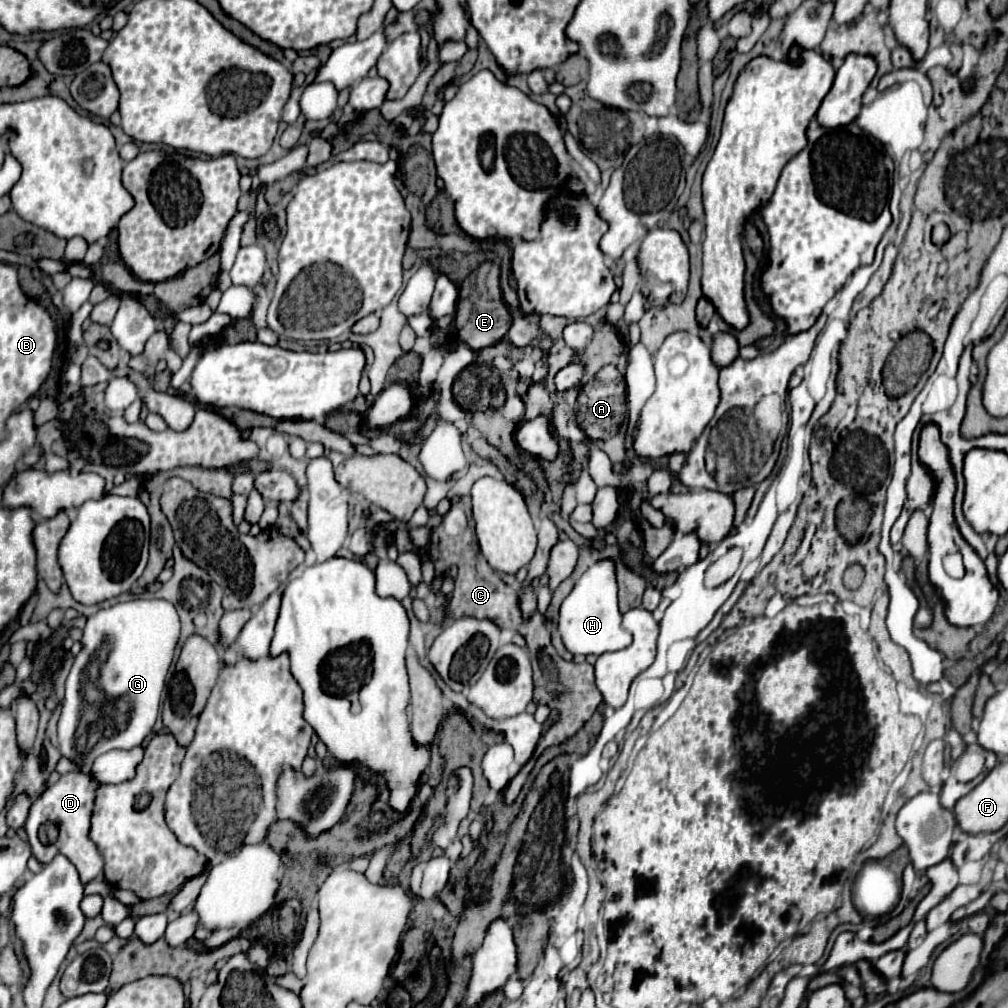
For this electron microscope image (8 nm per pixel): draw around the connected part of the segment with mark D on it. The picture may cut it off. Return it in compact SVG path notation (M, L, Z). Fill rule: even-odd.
M71 771L61 775L53 785L49 785L31 805L29 817L25 821L25 833L33 849L33 857L45 865L49 863L57 853L67 855L67 859L77 867L81 875L81 883L93 881L101 871L103 871L103 859L95 847L95 843L89 839L89 821L91 821L91 811L93 811L93 801L95 801L95 789L97 781L89 775L83 775L81 771ZM53 821L59 827L59 835L55 843L43 845L39 841L38 831L41 823Z

